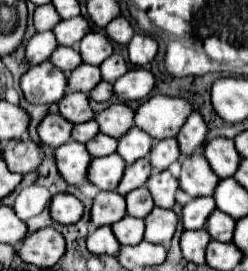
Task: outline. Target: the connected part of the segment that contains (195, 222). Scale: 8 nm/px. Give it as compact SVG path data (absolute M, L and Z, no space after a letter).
M207 196L207 198L195 198L193 202L183 206L183 226L187 230L199 230L205 226L209 214L215 210L215 198Z

